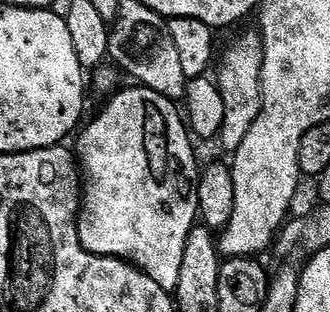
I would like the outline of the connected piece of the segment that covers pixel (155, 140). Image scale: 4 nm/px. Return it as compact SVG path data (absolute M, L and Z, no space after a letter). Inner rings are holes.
M142 86L124 87L115 93L106 101L107 104L99 112L99 117L88 126L84 127L78 133L79 148L77 147L77 160L81 165L82 175L85 177L85 183L81 188L81 211L79 213L79 241L85 250L89 250L98 256L113 256L117 260L125 260L129 264L134 264L136 268L141 269L161 290L174 293L177 286L177 278L181 278L181 260L185 258L185 244L189 234L197 226L200 219L199 214L199 178L201 175L201 164L195 161L195 148L193 137L185 123L184 117L177 109L176 101L165 98L153 90Z

